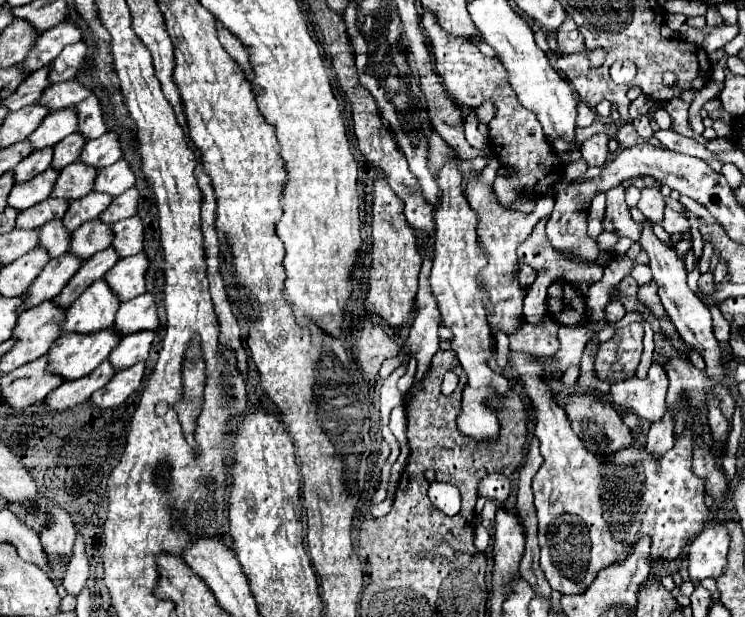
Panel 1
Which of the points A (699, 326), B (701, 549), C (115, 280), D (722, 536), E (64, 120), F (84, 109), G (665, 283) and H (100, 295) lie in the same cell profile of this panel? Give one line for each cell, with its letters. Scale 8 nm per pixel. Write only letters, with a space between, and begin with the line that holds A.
A G
B D
C
E
F
H

